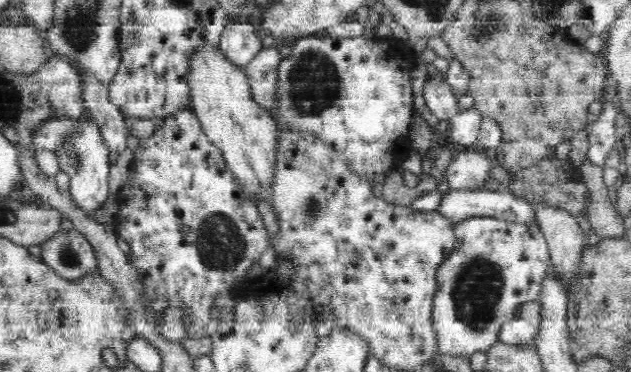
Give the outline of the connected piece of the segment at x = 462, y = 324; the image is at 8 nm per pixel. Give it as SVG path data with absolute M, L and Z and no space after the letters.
M472 216L458 223L457 234L456 247L454 247L450 256L447 256L444 259L444 262L441 264L437 274L438 282L440 282L440 284L437 284L438 290L436 290L436 294L433 296L431 323L436 337L437 350L439 352L442 352L443 354L462 354L465 356L466 354L471 355L472 352L476 352L478 350L488 351L489 348L492 348L497 342L501 341L500 333L504 323L515 317L521 304L530 302L530 300L538 299L542 294L542 287L544 287L544 282L549 276L551 266L549 250L544 232L536 223L530 225L518 224L516 222L497 220L493 217Z

